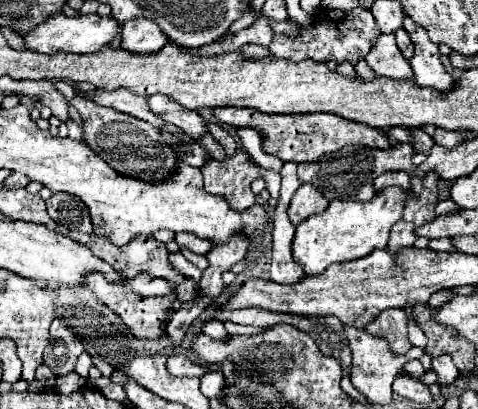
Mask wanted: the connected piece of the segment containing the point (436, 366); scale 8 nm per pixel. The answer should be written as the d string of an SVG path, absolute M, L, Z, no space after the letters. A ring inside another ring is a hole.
M442 354L442 356L432 358L432 370L440 376L438 384L452 384L458 376L458 368L450 360L450 354Z

